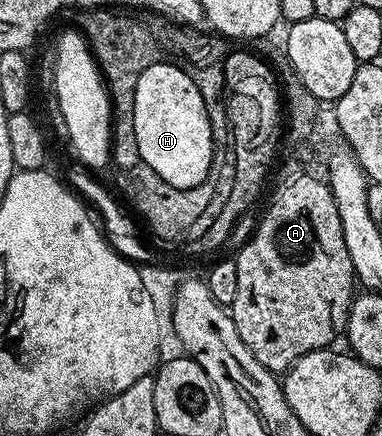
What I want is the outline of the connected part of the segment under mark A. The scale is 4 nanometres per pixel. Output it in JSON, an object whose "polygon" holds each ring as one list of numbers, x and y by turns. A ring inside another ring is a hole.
{"polygon":[[301,173,287,180,288,184,277,193,272,199,272,204,268,207,268,212,260,219,260,224,256,227,256,232,252,235,252,240,234,255,236,268,238,269,238,293,234,293,234,301,230,308,230,314,234,325,238,329,238,337,246,341,246,349,258,357,258,361,267,371,273,373,287,372,306,353,319,351,327,348,328,343,335,337,336,331,343,332,348,326,348,309,352,306,354,290,354,276,352,274,352,262,350,253,346,253,346,241,342,237,342,221,338,217,338,205,334,201,332,191,328,188,327,182,323,178,315,179,312,175]]}

